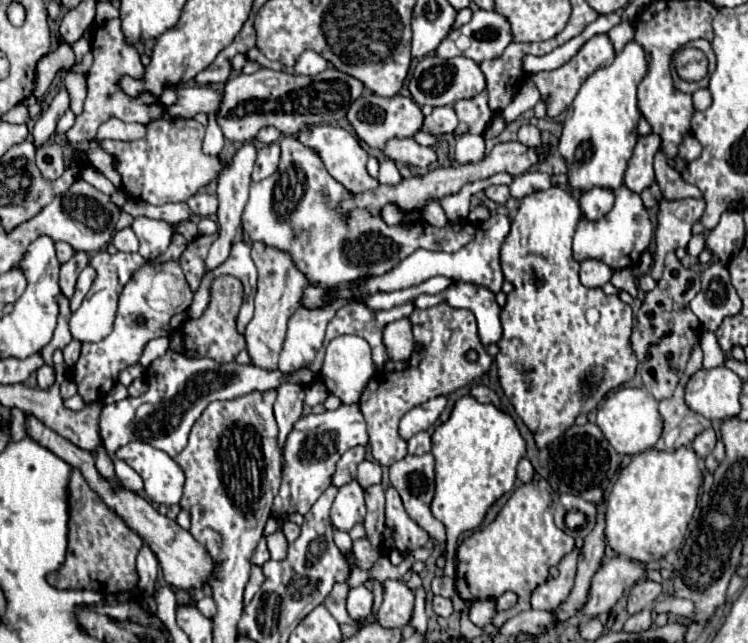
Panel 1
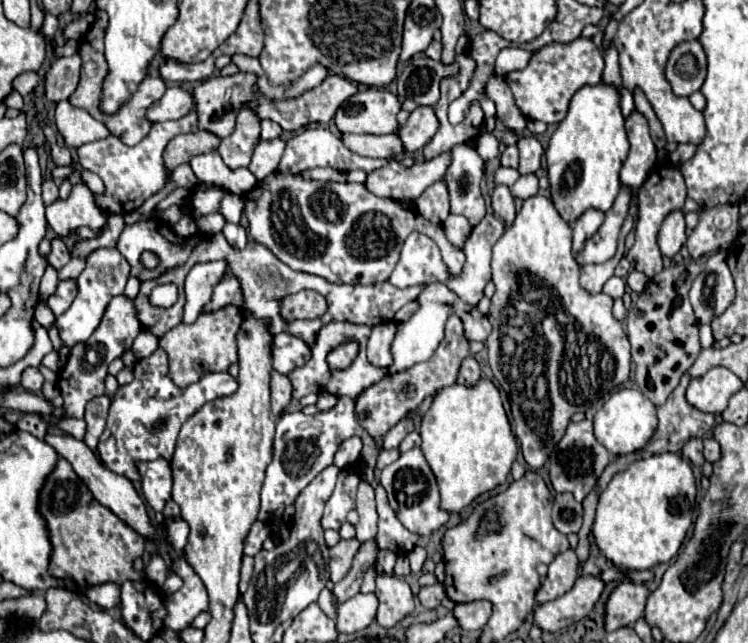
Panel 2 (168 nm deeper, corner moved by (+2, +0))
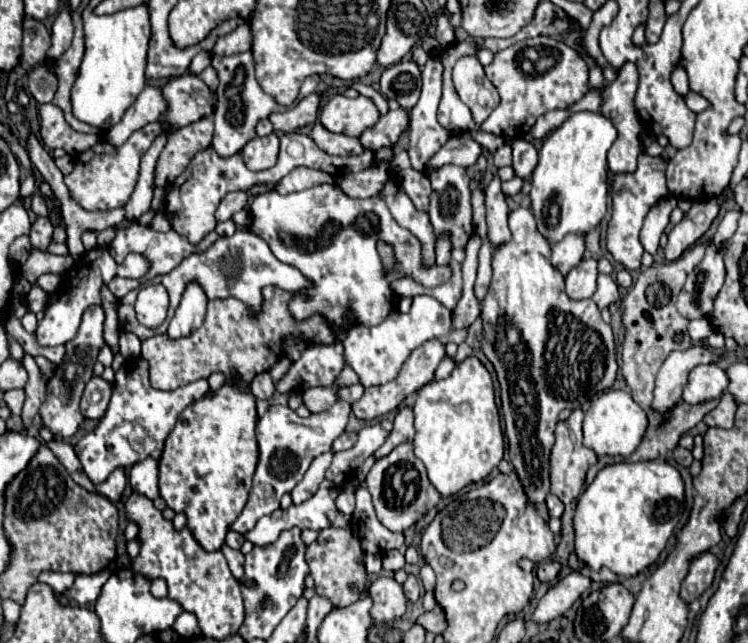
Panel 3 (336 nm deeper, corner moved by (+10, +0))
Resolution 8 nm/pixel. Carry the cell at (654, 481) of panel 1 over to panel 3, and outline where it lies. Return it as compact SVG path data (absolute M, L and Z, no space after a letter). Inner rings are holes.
M646 460L646 462L620 462L606 466L598 472L594 482L584 490L578 500L574 530L576 530L576 556L586 562L588 568L610 568L618 576L636 576L650 564L654 564L672 536L680 516L684 514L684 480L680 472L668 462Z

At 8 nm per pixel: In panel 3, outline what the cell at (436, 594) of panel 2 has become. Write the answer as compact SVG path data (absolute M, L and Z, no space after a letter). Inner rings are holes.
M412 574L404 582L404 594L406 594L406 598L410 602L418 602L418 598L420 598L420 584L418 584L418 580Z

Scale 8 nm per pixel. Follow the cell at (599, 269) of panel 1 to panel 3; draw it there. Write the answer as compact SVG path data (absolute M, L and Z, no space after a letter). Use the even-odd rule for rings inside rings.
M582 260L566 276L566 294L574 300L590 298L596 290L596 276L598 276L598 262Z

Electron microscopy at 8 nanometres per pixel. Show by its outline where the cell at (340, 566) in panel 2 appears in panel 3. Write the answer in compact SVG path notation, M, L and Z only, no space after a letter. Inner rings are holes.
M326 528L320 530L320 536L314 544L308 546L308 566L310 566L310 576L314 578L316 584L316 594L328 596L334 606L348 606L358 600L360 592L368 584L368 574L366 568L358 562L362 556L360 540L356 540L356 534L352 530L344 528Z

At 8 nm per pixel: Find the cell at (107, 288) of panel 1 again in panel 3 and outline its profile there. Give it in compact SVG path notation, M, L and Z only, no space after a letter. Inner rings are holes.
M92 248L88 250L82 261L90 261L86 266L80 266L76 270L76 274L70 278L68 288L64 292L58 294L56 302L48 308L44 320L38 324L38 344L42 346L60 346L70 342L80 328L82 322L82 314L92 306L92 304L100 304L100 290L106 286L115 276L118 276L118 264L114 262L114 258L110 256L110 252L106 248Z

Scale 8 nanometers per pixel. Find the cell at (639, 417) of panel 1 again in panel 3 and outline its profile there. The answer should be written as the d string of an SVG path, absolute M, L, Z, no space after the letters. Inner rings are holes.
M606 390L586 412L584 416L584 446L592 448L598 456L610 454L610 456L630 456L644 432L648 428L646 412L632 400L632 396L624 390Z

